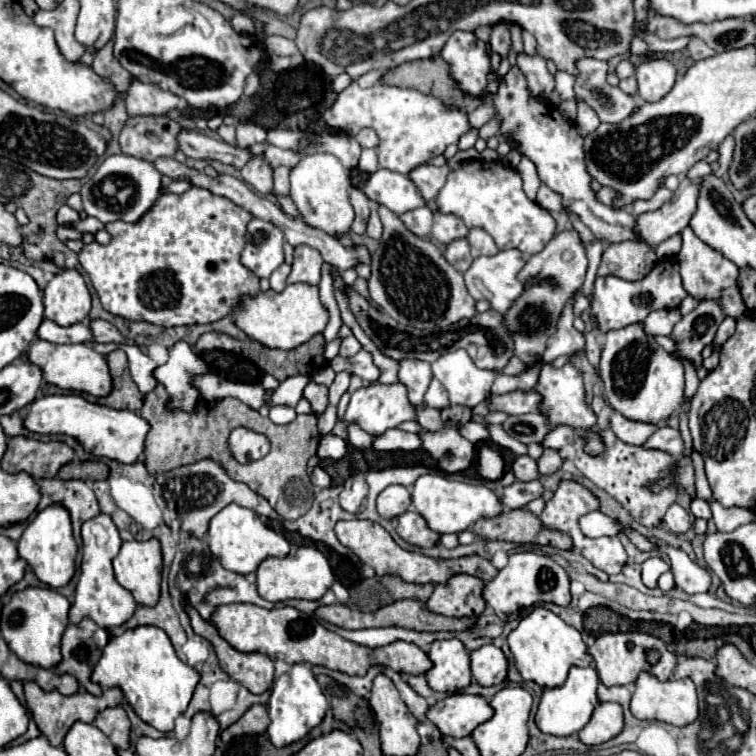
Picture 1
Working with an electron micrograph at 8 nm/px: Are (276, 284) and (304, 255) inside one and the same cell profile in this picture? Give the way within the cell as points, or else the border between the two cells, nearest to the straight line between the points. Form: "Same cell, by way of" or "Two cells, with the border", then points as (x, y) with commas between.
Two cells, with the border (288, 285), (287, 278), (291, 273), (292, 265)

